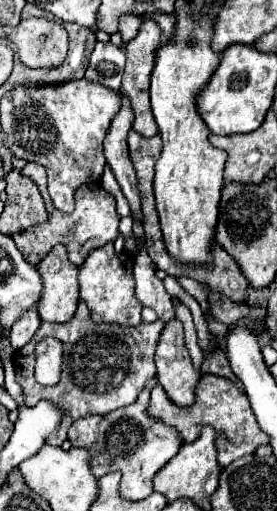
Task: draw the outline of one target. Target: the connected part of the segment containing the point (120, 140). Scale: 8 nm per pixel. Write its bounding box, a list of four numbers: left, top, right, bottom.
[104,90,142,220]

